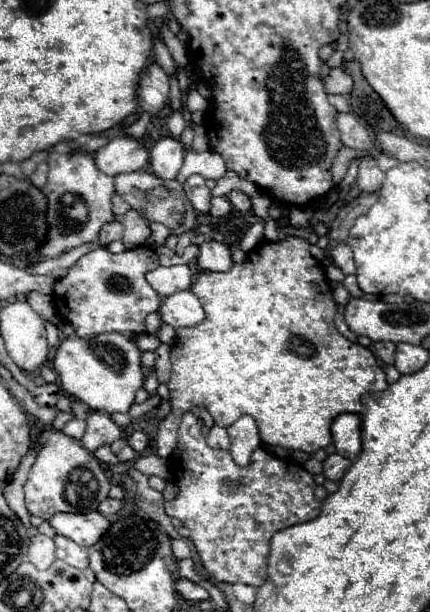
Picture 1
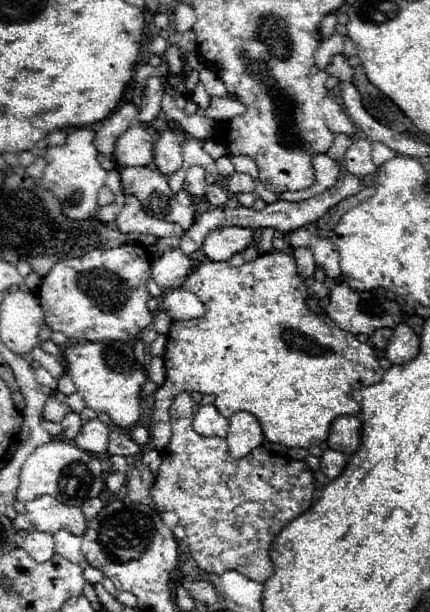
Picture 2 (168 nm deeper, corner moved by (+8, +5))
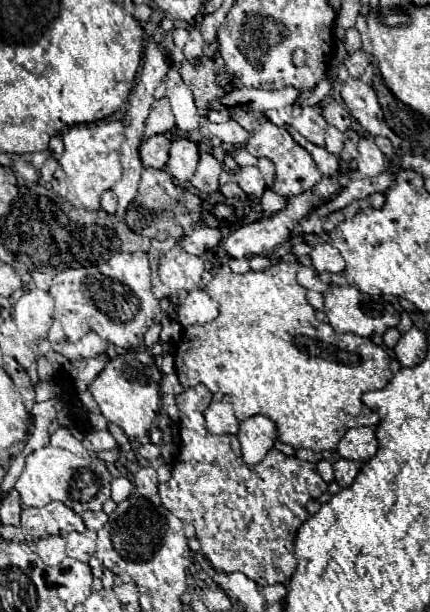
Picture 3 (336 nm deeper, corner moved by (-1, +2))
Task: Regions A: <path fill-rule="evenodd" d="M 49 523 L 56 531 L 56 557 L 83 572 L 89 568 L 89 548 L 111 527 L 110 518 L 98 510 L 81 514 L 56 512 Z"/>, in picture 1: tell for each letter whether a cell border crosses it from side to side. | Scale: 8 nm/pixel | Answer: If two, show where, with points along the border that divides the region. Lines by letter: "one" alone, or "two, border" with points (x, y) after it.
A: two, border (56, 534), (66, 536), (88, 548)

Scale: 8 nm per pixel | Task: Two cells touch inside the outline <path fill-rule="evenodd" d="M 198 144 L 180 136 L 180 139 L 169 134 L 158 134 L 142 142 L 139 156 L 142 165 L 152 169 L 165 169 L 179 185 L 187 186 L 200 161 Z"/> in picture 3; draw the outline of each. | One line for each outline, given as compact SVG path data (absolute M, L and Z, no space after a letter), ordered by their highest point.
M169 134L153 135L144 140L139 149L142 165L152 169L165 169L171 142L172 137Z
M180 136L180 139L173 137L169 146L168 162L165 170L170 177L179 185L187 186L200 161L198 144Z

